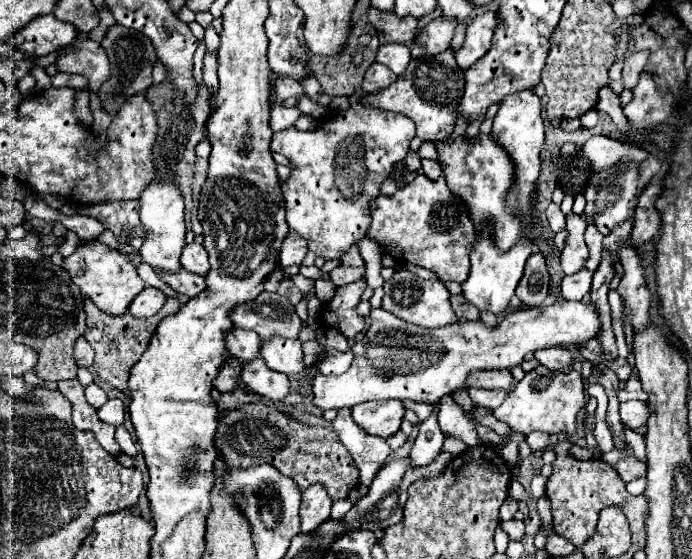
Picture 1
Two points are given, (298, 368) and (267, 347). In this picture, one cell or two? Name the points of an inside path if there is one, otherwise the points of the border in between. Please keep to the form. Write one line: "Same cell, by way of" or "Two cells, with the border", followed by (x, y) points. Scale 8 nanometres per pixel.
Same cell, by way of (282, 366)

